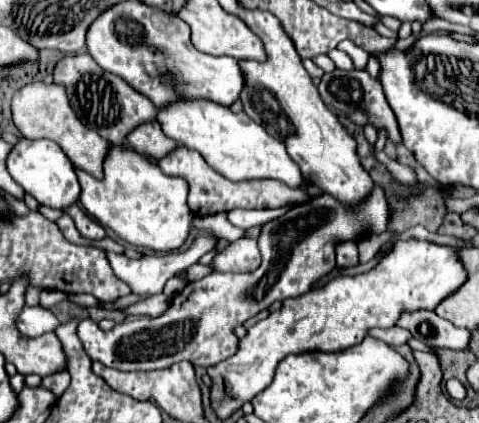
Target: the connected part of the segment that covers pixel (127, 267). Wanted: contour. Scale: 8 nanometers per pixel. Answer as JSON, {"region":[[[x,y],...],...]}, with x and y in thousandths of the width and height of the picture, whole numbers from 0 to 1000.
{"region":[[[418,558],[418,563],[405,567],[405,577],[388,596],[363,596],[363,600],[347,600],[347,605],[317,605],[317,600],[309,600],[309,605],[296,605],[288,615],[271,615],[259,600],[225,596],[225,615],[230,615],[238,643],[271,676],[276,695],[284,695],[284,700],[317,700],[317,695],[334,695],[338,690],[338,681],[342,681],[342,671],[347,671],[351,657],[359,657],[367,643],[376,643],[376,638],[409,624],[434,591],[451,586],[451,577],[455,577],[451,563]]]}

